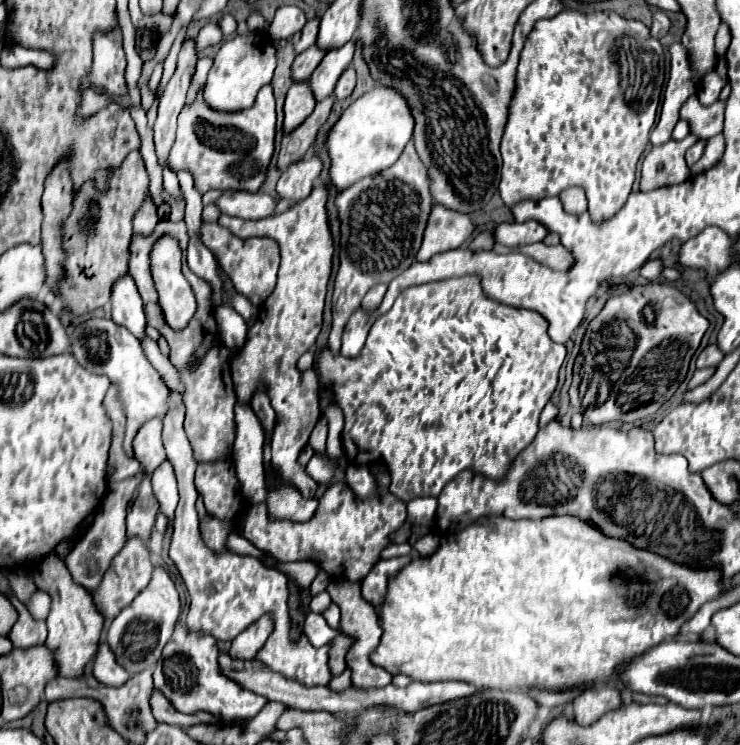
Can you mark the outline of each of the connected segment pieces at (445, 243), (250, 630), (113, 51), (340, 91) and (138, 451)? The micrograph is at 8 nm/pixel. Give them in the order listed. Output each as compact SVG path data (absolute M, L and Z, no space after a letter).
M434 206L430 222L426 226L422 248L418 250L418 262L430 260L438 252L448 252L460 248L474 234L474 224L470 216L446 210L444 206Z
M264 614L232 640L230 656L240 660L252 660L260 652L260 648L266 644L272 630L274 630L274 618L270 614Z
M120 32L96 34L94 38L94 66L86 76L94 86L104 88L108 94L128 94L124 80L124 48Z
M350 66L350 68L342 74L342 78L338 80L336 90L334 90L334 96L336 96L338 100L348 98L348 96L352 94L352 90L354 90L354 84L356 84L356 72L354 72L354 68Z
M154 418L146 422L134 438L134 458L146 472L154 472L164 460L166 450L162 446L162 420Z

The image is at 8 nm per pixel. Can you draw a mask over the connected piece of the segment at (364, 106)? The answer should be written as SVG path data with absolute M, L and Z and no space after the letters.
M376 84L370 92L362 94L344 110L342 118L334 124L326 140L328 154L332 158L330 178L336 184L336 188L344 190L366 176L390 168L402 154L404 146L410 142L412 132L414 116L408 100L402 98L398 90Z

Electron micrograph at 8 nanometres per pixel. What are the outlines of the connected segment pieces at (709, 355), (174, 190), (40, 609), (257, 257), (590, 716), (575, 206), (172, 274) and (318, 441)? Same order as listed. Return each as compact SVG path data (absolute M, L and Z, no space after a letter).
M710 344L710 346L706 346L702 352L700 352L700 356L698 356L698 362L696 362L696 366L698 368L708 368L708 366L718 366L720 362L722 362L722 358L724 358L724 354L720 352L720 348L716 346L716 344Z
M164 170L164 190L172 196L180 196L180 186L178 186L178 178L172 170Z
M36 590L34 596L28 602L28 612L36 618L36 620L46 620L48 612L50 612L50 594Z
M206 224L200 226L200 240L202 244L216 256L224 272L230 276L234 288L246 296L254 306L260 307L274 290L276 272L280 264L280 250L278 244L270 238L236 238L230 230L222 228L220 224Z
M610 684L588 688L572 702L574 716L580 726L590 726L590 722L596 722L598 718L602 718L602 714L606 714L608 710L616 710L618 706L622 706L620 690Z
M568 188L560 194L560 200L562 200L562 206L566 212L572 212L572 214L580 214L580 212L586 212L588 210L588 204L586 204L586 194L582 188Z
M164 234L162 238L158 238L154 242L152 252L150 252L150 272L152 272L156 292L158 292L158 306L160 306L162 314L164 314L166 324L172 330L184 330L188 326L190 318L196 312L196 298L182 272L182 250L178 246L176 239L171 235Z
M322 418L322 420L316 424L316 428L314 428L314 432L312 432L312 438L310 438L310 442L308 442L308 444L312 444L314 454L322 454L322 452L326 450L326 434L328 434L328 426L326 426L326 420Z

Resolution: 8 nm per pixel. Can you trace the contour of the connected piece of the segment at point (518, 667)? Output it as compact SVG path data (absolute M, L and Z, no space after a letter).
M488 516L482 522L478 520L470 524L458 534L442 536L440 546L434 554L426 558L414 558L394 578L390 578L386 598L378 608L380 628L384 634L378 648L370 654L370 662L374 666L382 666L390 674L406 674L420 682L464 680L474 686L498 690L526 690L526 686L554 686L554 690L562 690L562 686L608 682L620 662L626 662L642 654L650 646L674 638L680 626L688 618L692 618L704 602L718 598L718 594L722 592L720 582L722 574L718 568L690 570L686 566L678 566L666 558L658 558L648 550L638 550L624 540L608 538L592 524L574 516L554 516L540 520L510 520L504 516Z

